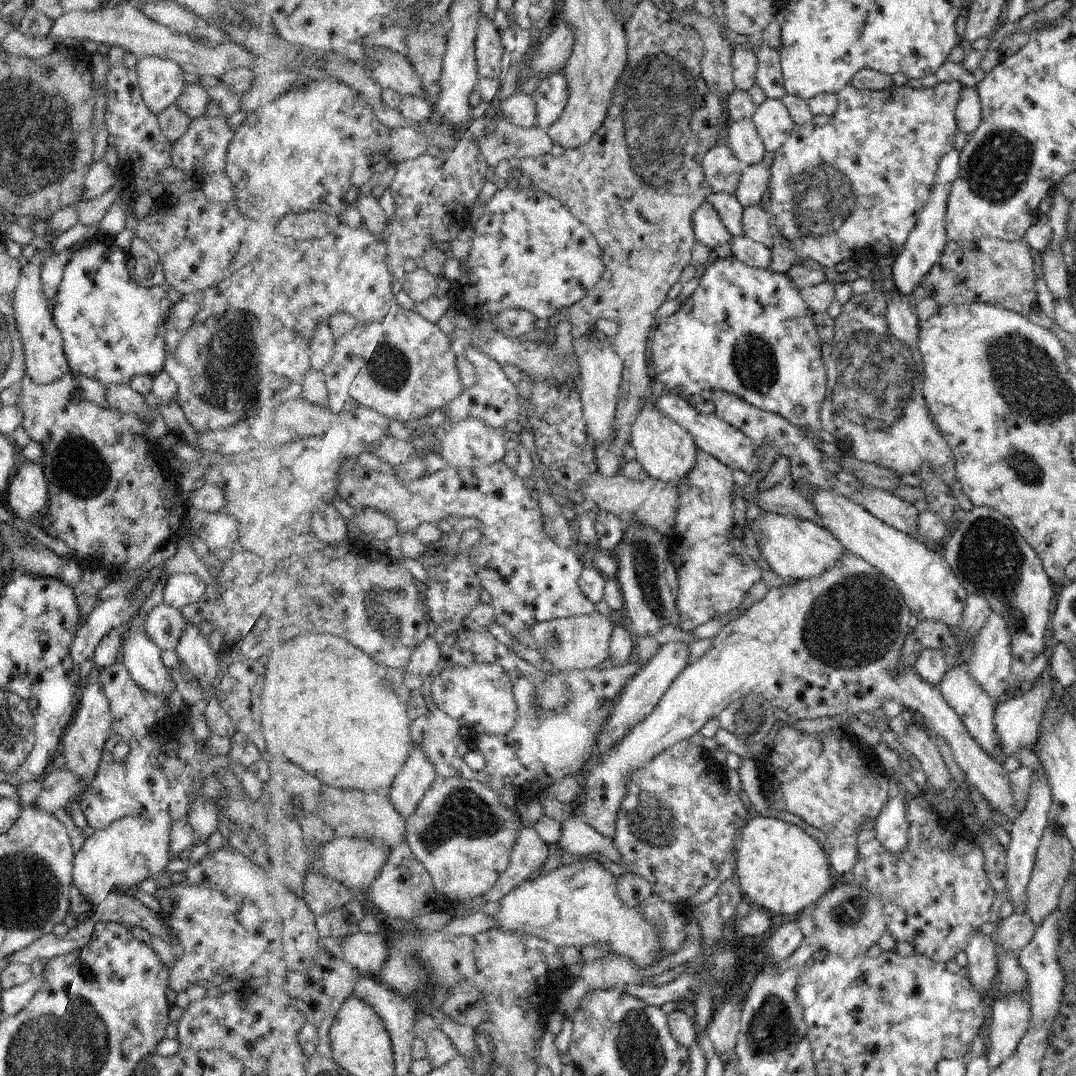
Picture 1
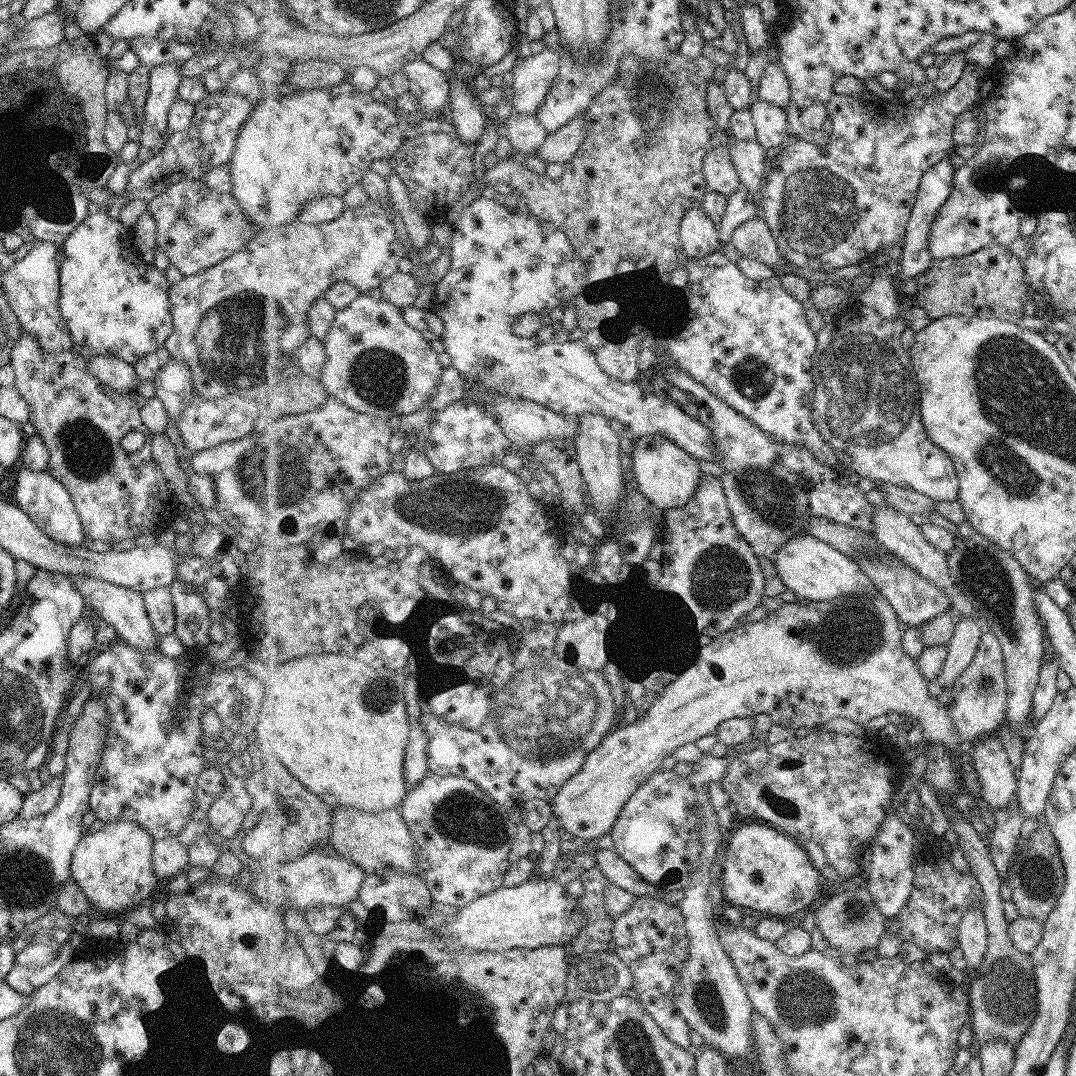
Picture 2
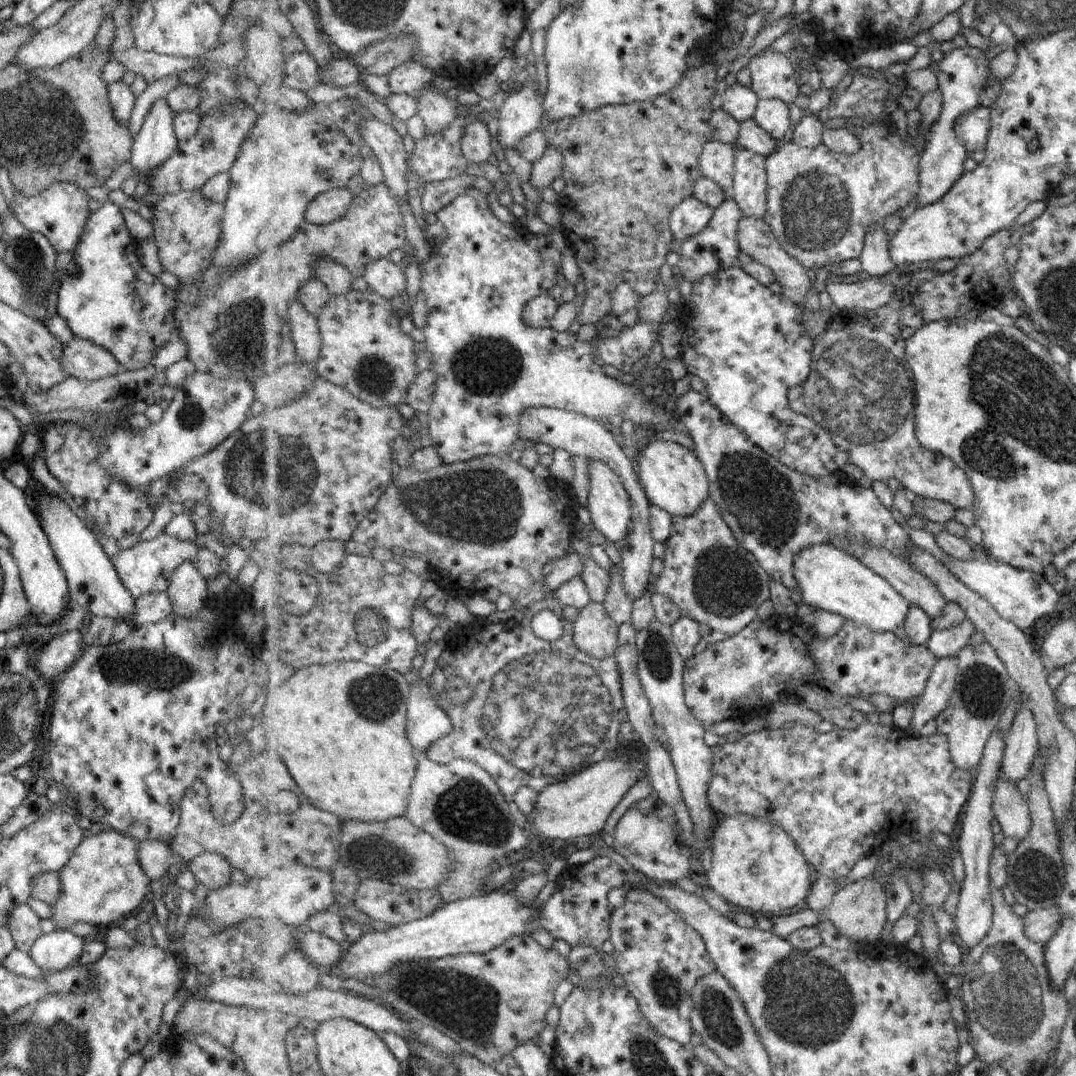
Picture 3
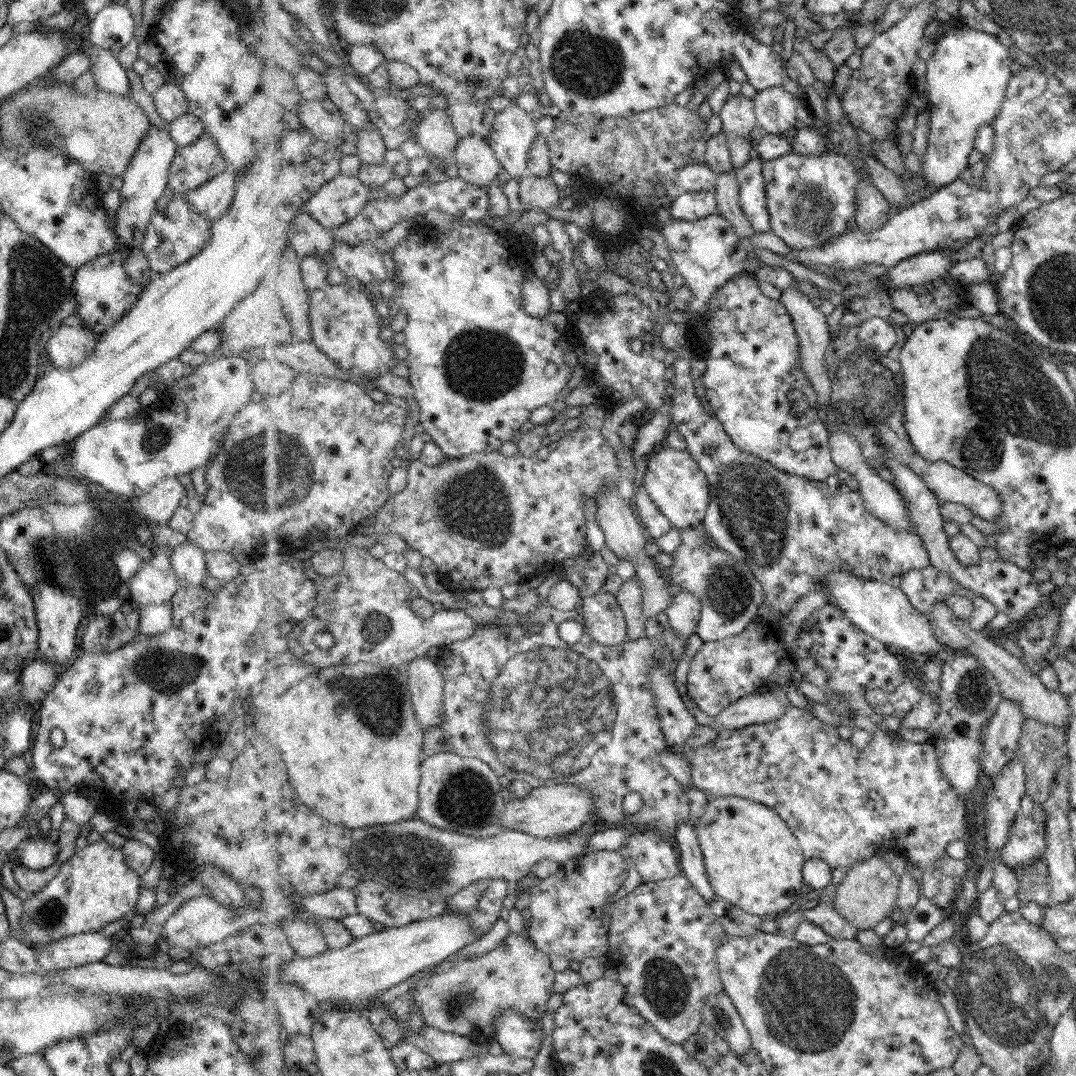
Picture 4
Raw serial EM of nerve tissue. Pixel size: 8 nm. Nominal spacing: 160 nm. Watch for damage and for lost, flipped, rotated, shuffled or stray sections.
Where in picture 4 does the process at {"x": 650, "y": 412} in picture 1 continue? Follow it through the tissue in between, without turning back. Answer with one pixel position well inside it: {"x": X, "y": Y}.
{"x": 675, "y": 482}

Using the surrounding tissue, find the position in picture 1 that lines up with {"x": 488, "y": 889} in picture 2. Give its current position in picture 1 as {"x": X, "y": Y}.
{"x": 493, "y": 878}

